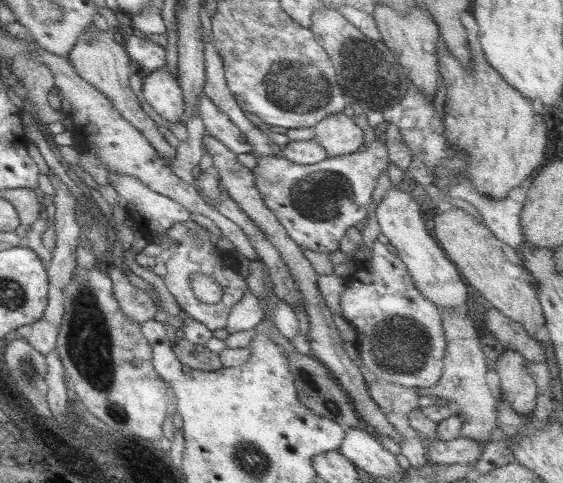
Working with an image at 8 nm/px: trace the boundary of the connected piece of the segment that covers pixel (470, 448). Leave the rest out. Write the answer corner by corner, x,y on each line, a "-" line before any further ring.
458,436
451,440
431,440
427,461
436,465
476,463
484,445
469,437

